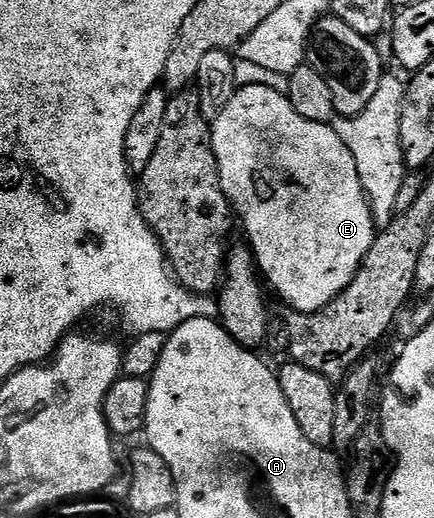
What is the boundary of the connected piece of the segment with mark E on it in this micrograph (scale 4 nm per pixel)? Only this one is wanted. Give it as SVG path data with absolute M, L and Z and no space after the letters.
M243 85L232 96L232 100L228 100L224 112L220 112L220 116L212 120L212 148L216 152L222 190L231 204L237 221L239 218L243 228L246 229L247 240L245 241L254 255L261 277L265 279L268 286L270 281L271 288L287 302L287 307L290 310L299 310L302 314L322 310L332 300L336 300L336 296L340 296L340 292L348 288L348 284L352 284L356 272L362 266L364 256L368 256L376 237L376 227L374 213L370 211L370 201L366 199L366 193L360 184L360 172L356 172L356 160L352 160L352 152L348 152L344 140L336 136L333 125L316 120L304 120L304 116L300 116L300 112L292 108L289 98L285 94L273 91L272 88Z

